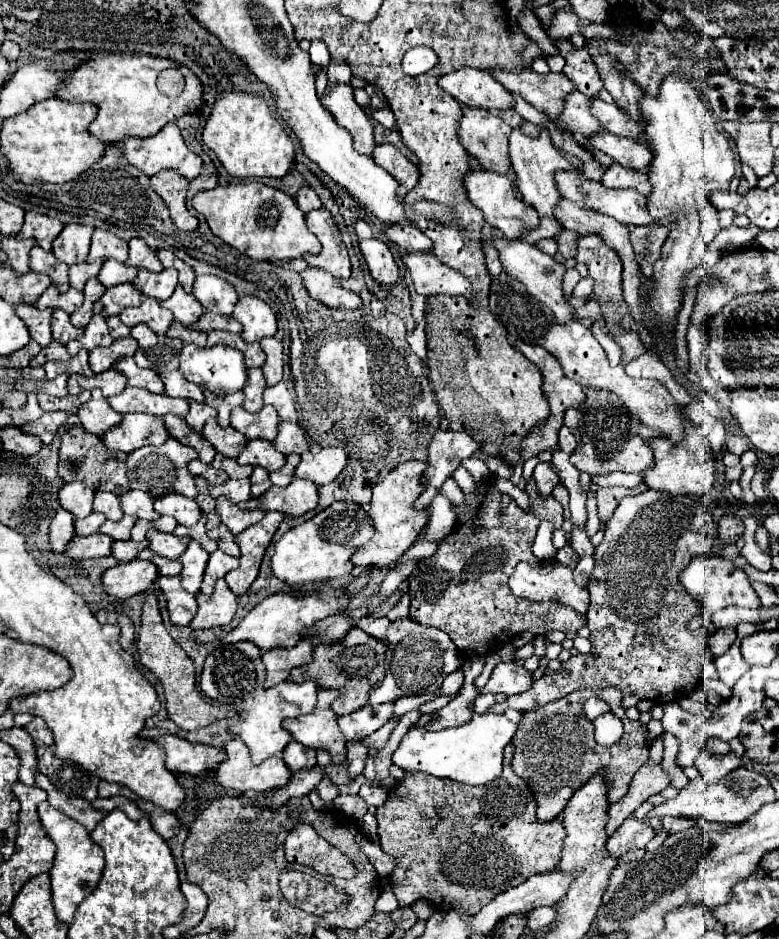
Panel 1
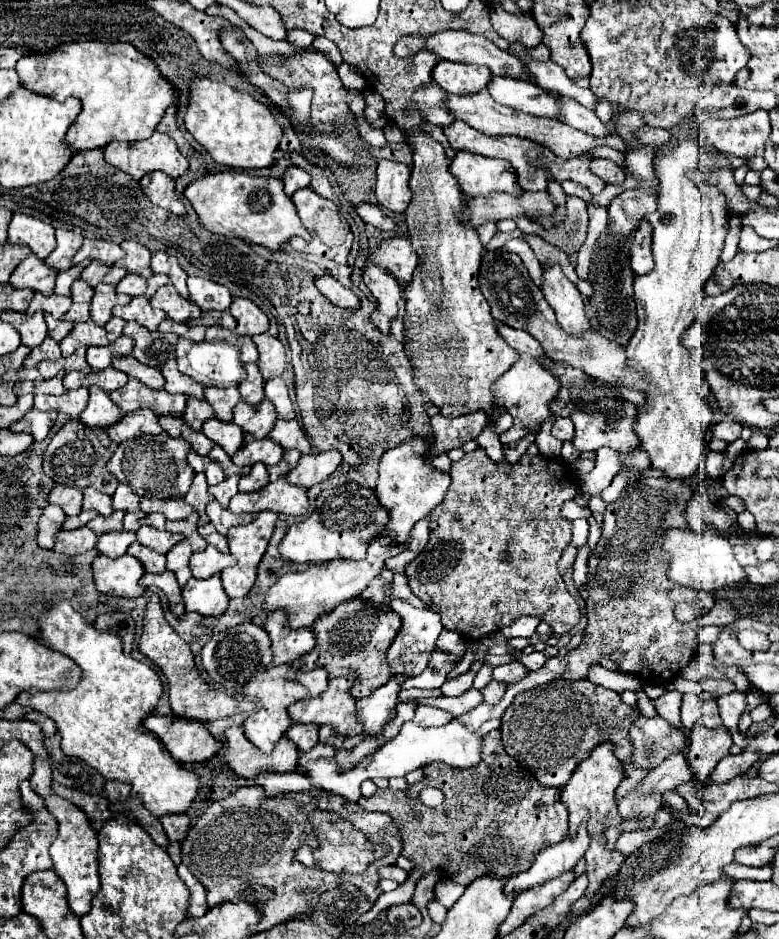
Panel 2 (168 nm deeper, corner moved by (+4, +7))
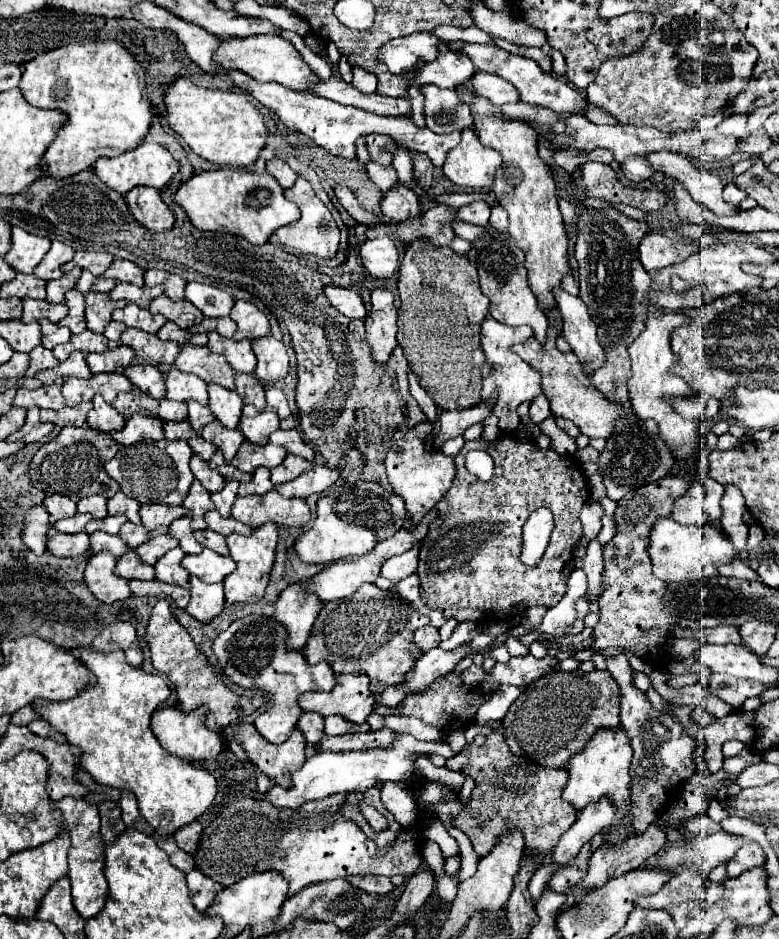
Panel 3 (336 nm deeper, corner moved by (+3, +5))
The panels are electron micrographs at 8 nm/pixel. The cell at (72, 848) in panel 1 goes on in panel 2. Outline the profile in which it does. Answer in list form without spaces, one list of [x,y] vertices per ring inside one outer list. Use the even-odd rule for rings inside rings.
[[[51,796],[45,800],[47,810],[57,818],[59,822],[59,838],[51,846],[51,858],[55,862],[55,872],[57,876],[65,882],[67,886],[67,900],[69,908],[77,916],[85,916],[91,910],[91,900],[99,890],[99,872],[97,872],[97,834],[89,824],[89,818],[81,808],[77,808],[73,802],[61,798],[61,796]]]

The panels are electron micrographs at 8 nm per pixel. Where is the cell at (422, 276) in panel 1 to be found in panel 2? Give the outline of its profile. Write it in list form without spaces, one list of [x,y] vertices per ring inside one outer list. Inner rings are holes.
[[[393,236],[381,240],[377,246],[371,248],[369,258],[375,266],[387,270],[391,276],[395,276],[401,282],[409,282],[413,268],[417,266],[419,258],[413,252],[409,238],[405,236]]]

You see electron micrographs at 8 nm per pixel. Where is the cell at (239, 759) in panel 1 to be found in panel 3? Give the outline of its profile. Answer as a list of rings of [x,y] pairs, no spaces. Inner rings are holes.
[[[242,722],[234,730],[236,740],[256,770],[268,774],[268,778],[280,786],[290,786],[290,772],[298,770],[306,760],[306,744],[302,732],[294,730],[286,742],[270,744],[250,722]]]

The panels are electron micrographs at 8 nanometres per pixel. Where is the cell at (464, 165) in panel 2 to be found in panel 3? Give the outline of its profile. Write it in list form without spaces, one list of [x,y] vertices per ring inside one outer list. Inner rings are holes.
[[[472,128],[462,130],[462,140],[452,148],[442,166],[444,174],[458,186],[468,190],[490,188],[502,158],[496,150],[482,146]]]

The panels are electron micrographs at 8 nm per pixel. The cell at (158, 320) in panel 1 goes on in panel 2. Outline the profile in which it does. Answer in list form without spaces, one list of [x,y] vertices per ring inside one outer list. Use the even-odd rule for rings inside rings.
[[[141,296],[133,298],[127,306],[115,306],[113,308],[113,316],[119,316],[119,318],[123,318],[127,322],[129,320],[137,320],[141,326],[145,326],[149,330],[155,330],[159,326],[159,322],[167,318],[165,312],[151,308],[149,300],[145,300]]]

